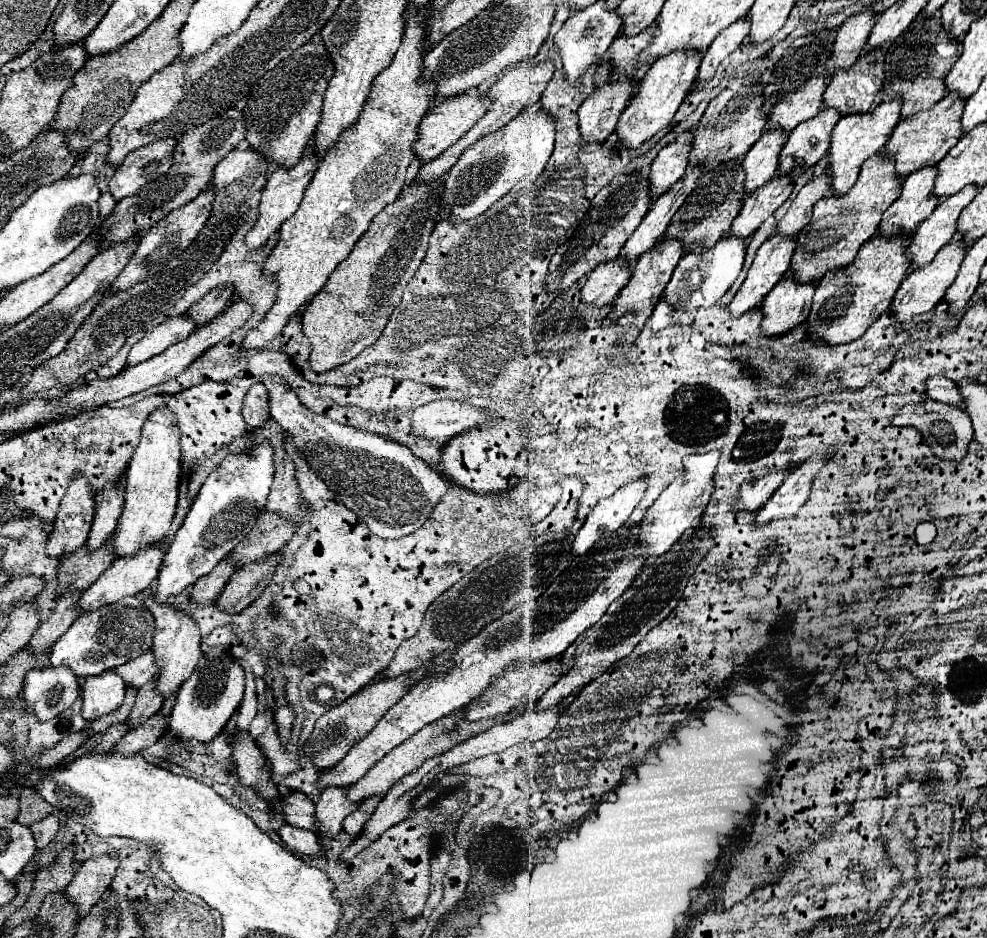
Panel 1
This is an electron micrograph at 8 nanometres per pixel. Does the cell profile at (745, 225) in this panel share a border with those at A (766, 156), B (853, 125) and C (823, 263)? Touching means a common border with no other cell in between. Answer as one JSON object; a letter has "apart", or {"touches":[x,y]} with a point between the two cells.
{"A":{"touches":[761,186]},"B":"apart","C":"apart"}

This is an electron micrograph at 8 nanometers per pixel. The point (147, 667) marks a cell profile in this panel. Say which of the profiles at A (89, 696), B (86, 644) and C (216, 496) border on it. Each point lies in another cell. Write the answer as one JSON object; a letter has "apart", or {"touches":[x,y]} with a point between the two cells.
{"A":{"touches":[120,678]},"B":{"touches":[130,660]},"C":"apart"}

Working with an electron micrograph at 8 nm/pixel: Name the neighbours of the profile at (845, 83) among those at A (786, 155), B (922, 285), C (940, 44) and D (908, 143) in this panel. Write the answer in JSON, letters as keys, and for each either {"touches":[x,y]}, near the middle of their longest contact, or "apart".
{"A":{"touches":[833,109]},"B":"apart","C":{"touches":[883,74]},"D":"apart"}

